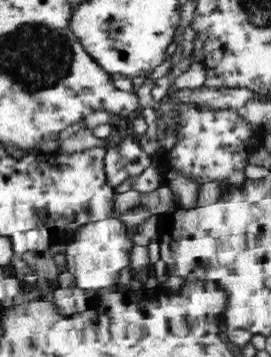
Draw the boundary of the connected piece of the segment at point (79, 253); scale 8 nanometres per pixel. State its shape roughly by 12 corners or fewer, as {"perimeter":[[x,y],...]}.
{"perimeter":[[117,218],[77,227],[65,258],[83,291],[118,284],[130,231]]}

